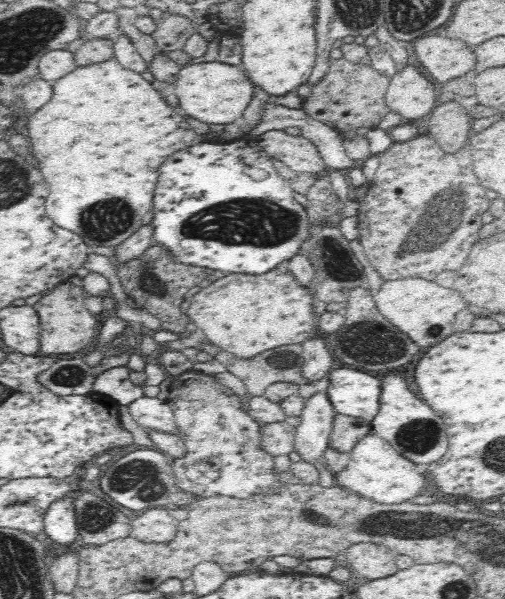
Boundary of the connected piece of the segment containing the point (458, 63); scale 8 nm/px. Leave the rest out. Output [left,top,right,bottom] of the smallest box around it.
[413,35,475,86]

